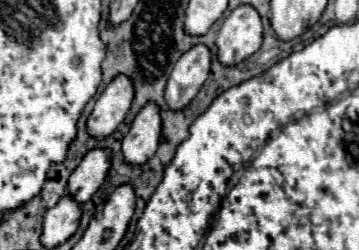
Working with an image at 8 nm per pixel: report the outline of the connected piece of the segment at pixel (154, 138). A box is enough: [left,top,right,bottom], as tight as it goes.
[122,101,162,165]

